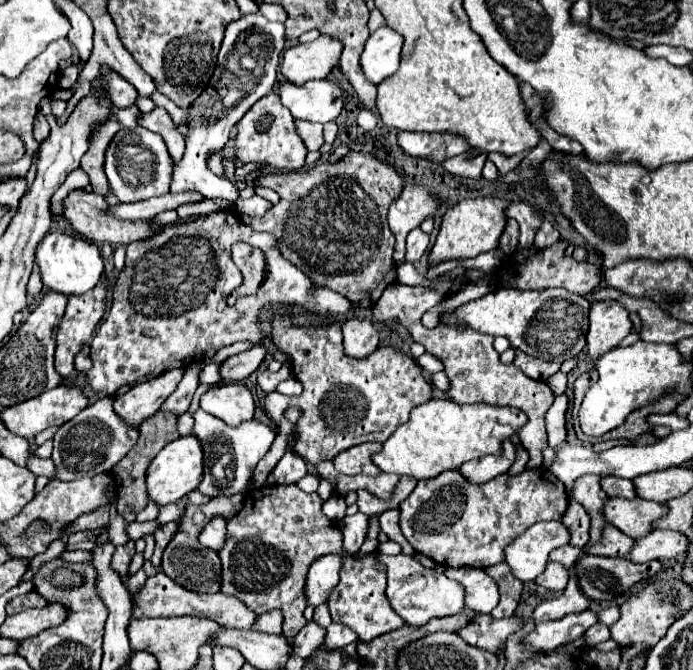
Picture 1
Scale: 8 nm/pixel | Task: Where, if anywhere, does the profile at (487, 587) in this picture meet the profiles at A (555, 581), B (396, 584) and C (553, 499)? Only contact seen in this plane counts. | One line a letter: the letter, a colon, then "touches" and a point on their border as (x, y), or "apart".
A: apart
B: touches (460, 586)
C: touches (465, 565)

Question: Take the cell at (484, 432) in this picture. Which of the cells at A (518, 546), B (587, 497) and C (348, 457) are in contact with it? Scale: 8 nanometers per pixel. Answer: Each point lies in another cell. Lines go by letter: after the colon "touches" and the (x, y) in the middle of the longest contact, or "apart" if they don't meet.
A: apart
B: apart
C: touches (373, 462)

